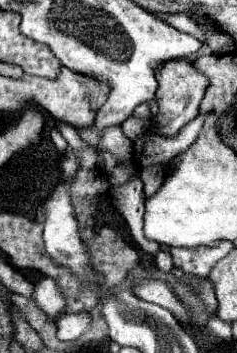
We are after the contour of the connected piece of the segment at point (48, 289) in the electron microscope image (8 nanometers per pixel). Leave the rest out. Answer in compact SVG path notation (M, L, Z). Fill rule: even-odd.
M41 277L33 283L33 301L41 311L45 311L53 319L59 319L65 307L65 299L51 277Z

